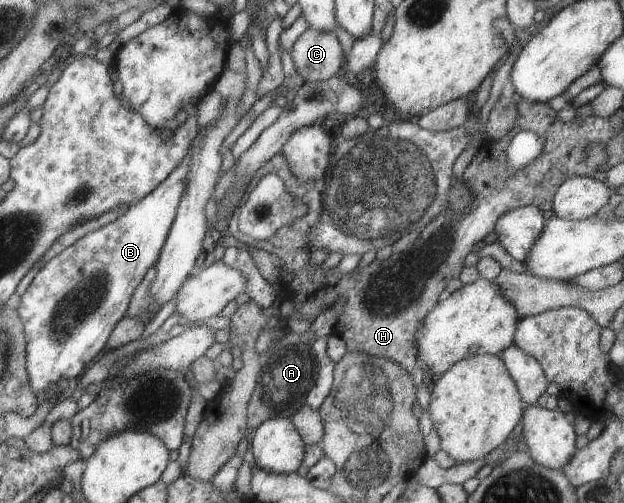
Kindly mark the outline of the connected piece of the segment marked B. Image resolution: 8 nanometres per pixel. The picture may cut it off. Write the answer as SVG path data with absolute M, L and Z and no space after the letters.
M212 88L199 99L195 106L197 107L196 122L199 130L197 130L197 136L193 138L191 146L187 148L183 160L177 164L177 168L173 168L173 171L169 172L169 176L150 194L141 198L136 204L129 205L125 214L121 214L113 222L97 230L88 232L57 256L53 256L51 260L45 262L35 273L25 292L21 294L21 302L16 313L22 321L26 343L27 377L33 394L40 397L41 392L48 391L47 386L56 383L59 378L75 382L105 352L105 342L109 340L109 334L115 328L115 324L125 316L125 310L127 310L137 284L141 284L147 268L155 266L155 262L159 260L159 252L165 243L176 214L177 204L185 189L187 160L191 156L191 150L201 140L201 132L205 132L205 128L213 120L217 120L217 116L221 116L221 112L223 112L223 100Z

